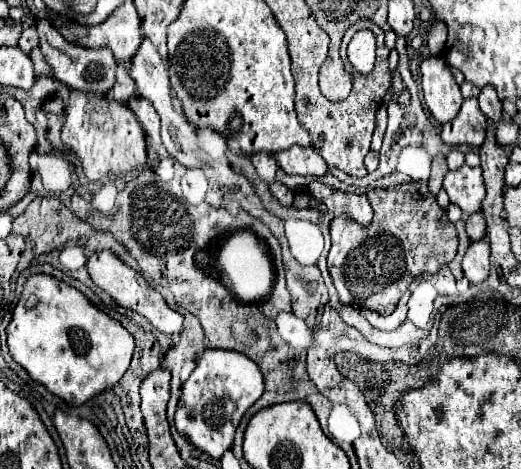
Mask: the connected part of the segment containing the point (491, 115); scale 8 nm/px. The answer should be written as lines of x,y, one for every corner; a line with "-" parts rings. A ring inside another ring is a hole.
492,86
482,88
482,92
478,96
478,102
480,102
480,110
486,114
488,120
498,122
502,118
502,102
498,100
496,90

